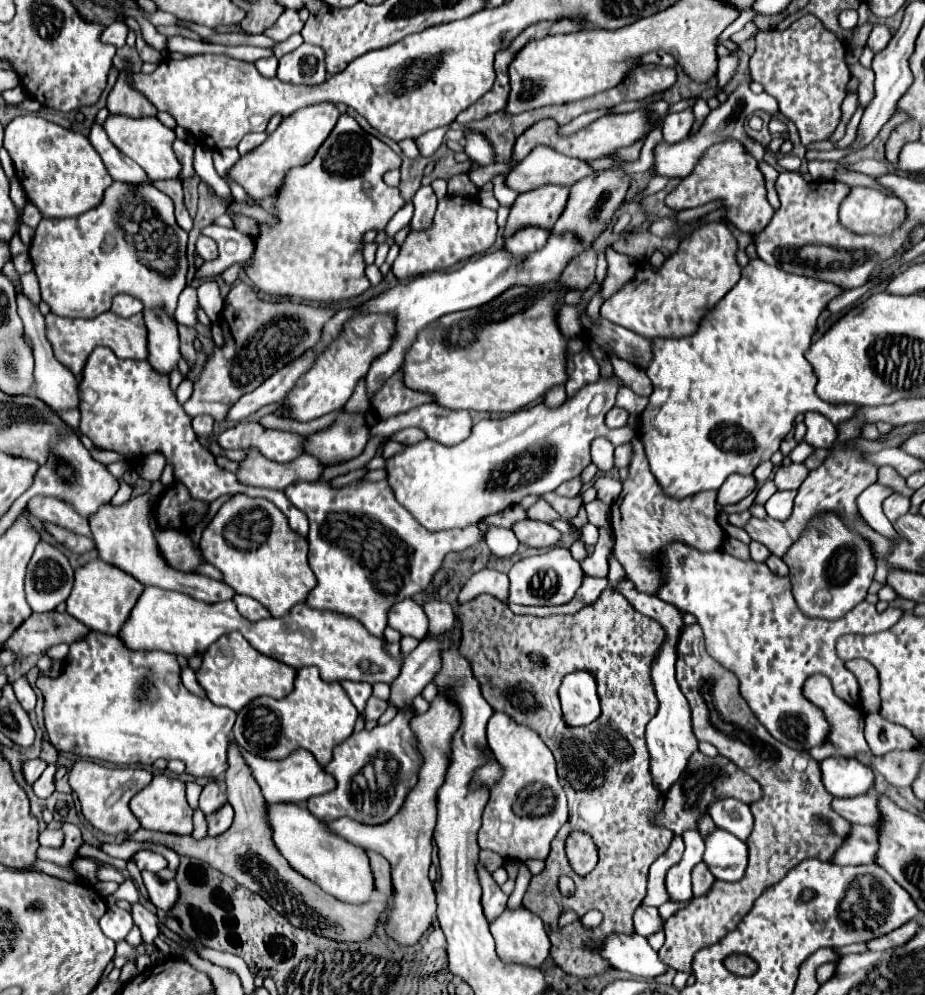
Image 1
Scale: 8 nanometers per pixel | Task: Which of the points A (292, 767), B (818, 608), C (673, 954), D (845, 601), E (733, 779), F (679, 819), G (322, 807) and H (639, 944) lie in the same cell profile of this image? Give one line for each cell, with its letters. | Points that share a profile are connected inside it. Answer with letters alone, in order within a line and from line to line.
A
B D
C
E F
G
H

